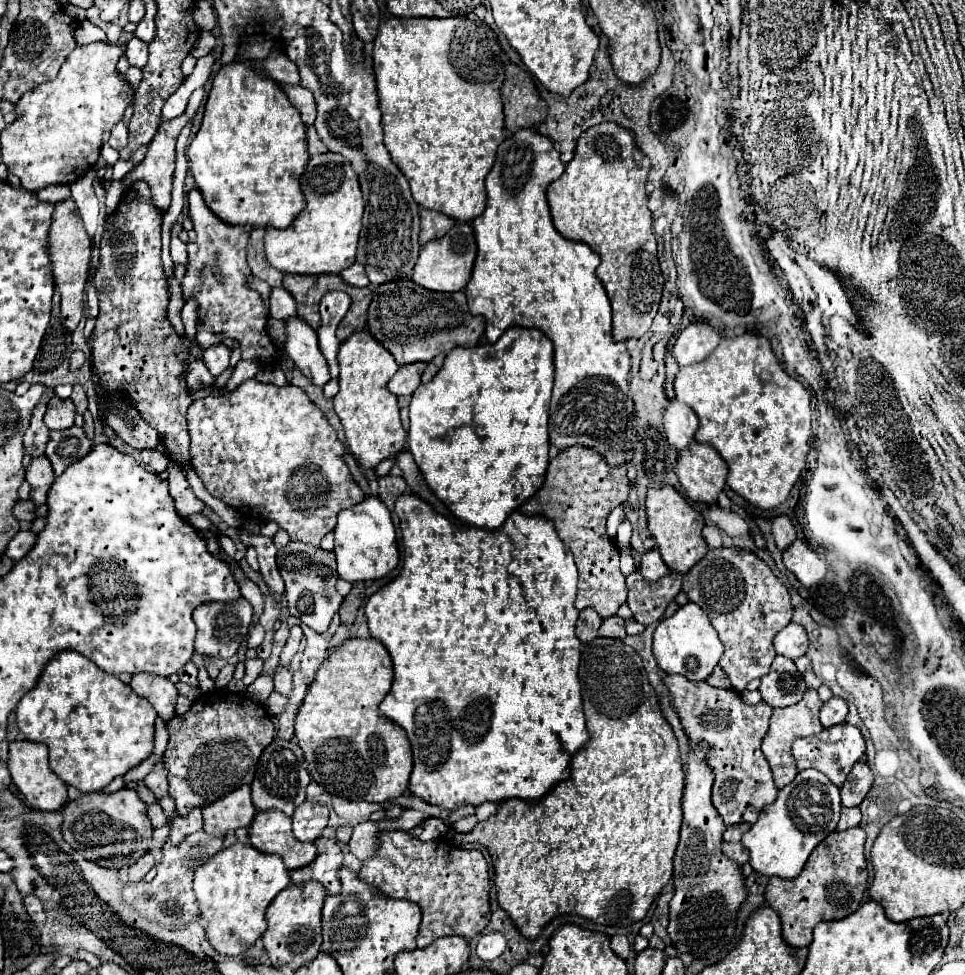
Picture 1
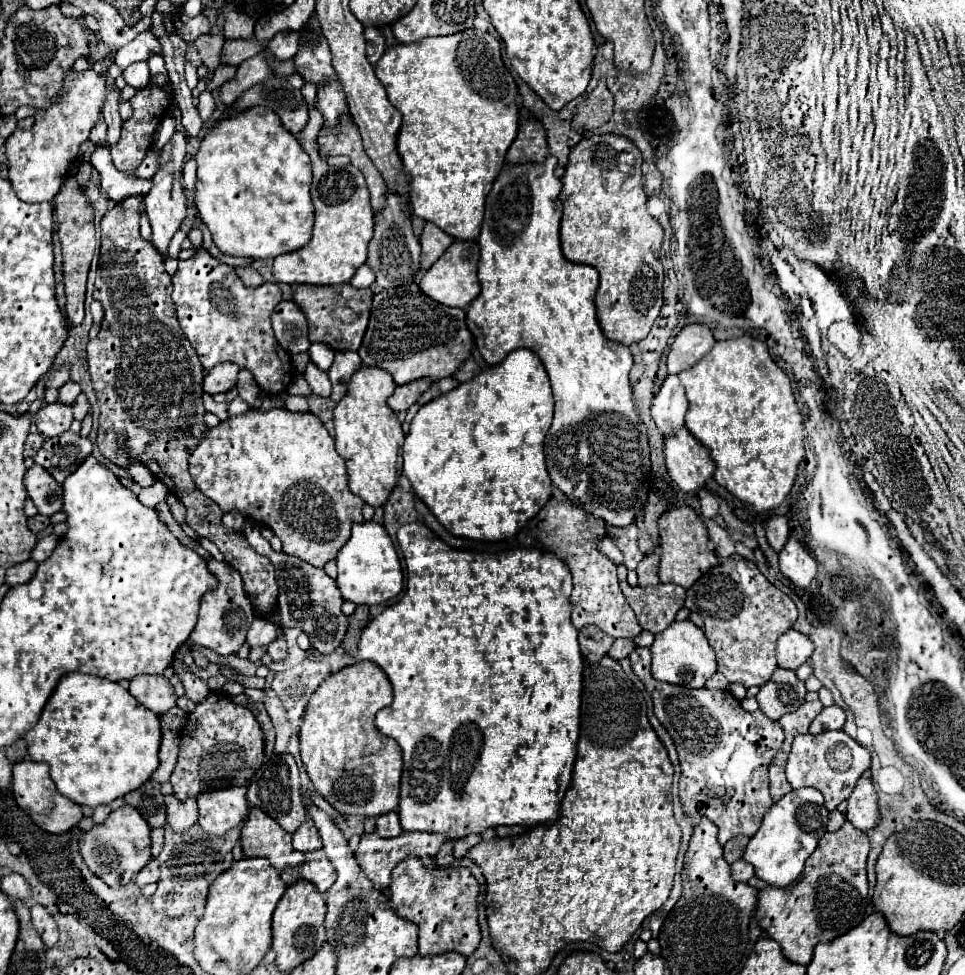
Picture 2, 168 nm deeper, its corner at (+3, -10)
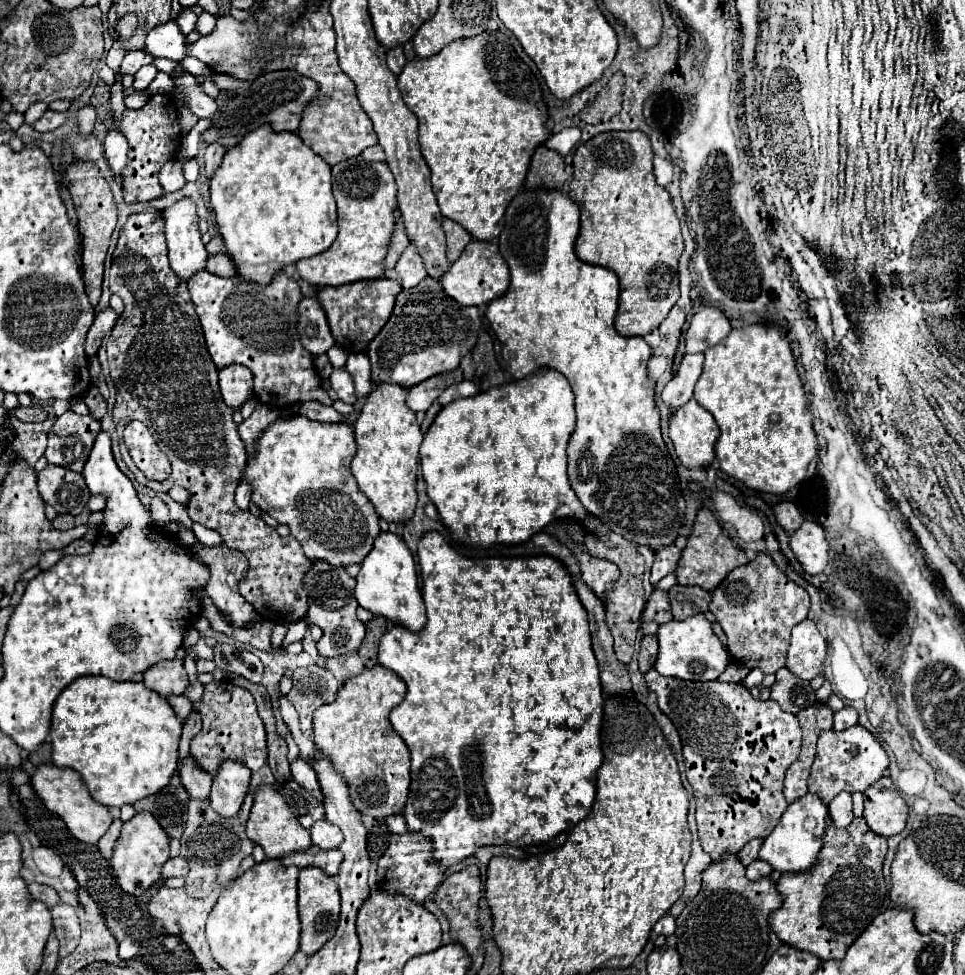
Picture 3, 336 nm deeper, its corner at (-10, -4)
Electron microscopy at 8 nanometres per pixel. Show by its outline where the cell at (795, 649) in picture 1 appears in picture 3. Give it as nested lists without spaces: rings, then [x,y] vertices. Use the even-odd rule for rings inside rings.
[[[804,619],[792,629],[792,643],[788,649],[786,667],[800,679],[810,681],[820,673],[826,659],[826,639],[814,621]]]

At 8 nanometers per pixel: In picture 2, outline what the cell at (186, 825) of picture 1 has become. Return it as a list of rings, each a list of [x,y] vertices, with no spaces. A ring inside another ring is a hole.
[[[167,795],[165,805],[167,805],[167,823],[171,825],[173,831],[181,833],[197,821],[197,799],[195,797],[187,797],[181,801],[175,795]]]

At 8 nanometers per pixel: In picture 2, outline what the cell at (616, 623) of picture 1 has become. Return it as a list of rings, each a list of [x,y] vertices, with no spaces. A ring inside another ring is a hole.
[[[615,639],[613,643],[613,649],[609,651],[609,657],[613,659],[623,659],[623,657],[629,657],[629,653],[635,649],[635,643],[633,639]]]

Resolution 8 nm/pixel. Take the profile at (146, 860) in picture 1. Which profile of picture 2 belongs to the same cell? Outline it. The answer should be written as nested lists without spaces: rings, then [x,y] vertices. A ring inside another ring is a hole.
[[[159,863],[153,867],[153,865],[147,865],[145,869],[141,869],[141,873],[137,873],[137,877],[135,877],[135,883],[139,885],[139,887],[143,887],[143,885],[147,885],[147,883],[155,883],[155,881],[159,881]]]

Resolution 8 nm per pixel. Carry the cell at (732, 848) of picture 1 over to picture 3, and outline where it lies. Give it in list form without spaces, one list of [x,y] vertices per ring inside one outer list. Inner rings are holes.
[[[756,859],[746,867],[746,877],[748,879],[760,879],[760,877],[768,877],[770,871],[772,871],[772,867],[766,861]]]

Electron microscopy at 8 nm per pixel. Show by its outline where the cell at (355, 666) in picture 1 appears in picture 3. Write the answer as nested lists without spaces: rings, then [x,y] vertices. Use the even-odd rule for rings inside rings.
[[[382,665],[366,667],[360,675],[350,677],[338,691],[336,701],[322,705],[314,711],[314,743],[316,747],[328,755],[330,763],[338,773],[344,775],[350,791],[350,799],[354,807],[362,815],[370,815],[374,819],[382,819],[394,813],[402,813],[408,799],[410,789],[410,751],[406,743],[392,729],[388,719],[390,711],[404,699],[406,683],[390,669]]]

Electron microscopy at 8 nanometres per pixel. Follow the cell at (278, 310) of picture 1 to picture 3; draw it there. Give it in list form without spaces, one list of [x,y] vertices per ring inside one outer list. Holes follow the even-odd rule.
[[[302,299],[298,303],[298,323],[296,331],[298,337],[302,339],[302,345],[312,353],[312,355],[322,355],[334,345],[334,337],[328,329],[326,315],[316,299]]]

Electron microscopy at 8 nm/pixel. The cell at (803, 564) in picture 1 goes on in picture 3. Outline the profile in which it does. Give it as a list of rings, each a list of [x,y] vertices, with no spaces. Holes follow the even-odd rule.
[[[804,521],[802,527],[790,535],[790,547],[792,547],[796,559],[800,561],[800,565],[804,567],[804,571],[810,575],[822,573],[824,567],[828,565],[828,541],[824,537],[824,529],[814,521]]]

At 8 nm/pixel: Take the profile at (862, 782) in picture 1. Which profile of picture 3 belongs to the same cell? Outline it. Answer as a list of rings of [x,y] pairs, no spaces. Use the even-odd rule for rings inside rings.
[[[880,777],[872,787],[864,791],[864,819],[868,827],[890,837],[904,829],[908,817],[908,805],[892,785],[890,777]]]

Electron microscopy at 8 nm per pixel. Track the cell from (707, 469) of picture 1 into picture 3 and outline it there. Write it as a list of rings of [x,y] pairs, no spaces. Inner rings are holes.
[[[694,399],[672,413],[668,431],[676,455],[686,469],[706,469],[712,465],[720,429],[714,417]]]

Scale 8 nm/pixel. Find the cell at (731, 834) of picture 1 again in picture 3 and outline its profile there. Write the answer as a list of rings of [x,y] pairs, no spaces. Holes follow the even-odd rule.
[[[752,839],[750,843],[746,843],[746,847],[742,847],[742,851],[738,853],[738,859],[742,861],[742,865],[748,865],[750,861],[754,861],[758,857],[758,851],[762,847],[762,839]]]

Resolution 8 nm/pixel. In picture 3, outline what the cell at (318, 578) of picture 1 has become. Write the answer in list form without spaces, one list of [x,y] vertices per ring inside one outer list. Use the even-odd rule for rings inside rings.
[[[312,561],[310,571],[302,579],[302,585],[310,595],[310,609],[304,621],[308,625],[318,625],[324,631],[324,637],[318,641],[318,651],[326,657],[336,657],[356,651],[364,639],[364,623],[356,617],[358,601],[354,599],[354,585],[356,585],[354,577],[350,577],[344,567]]]

